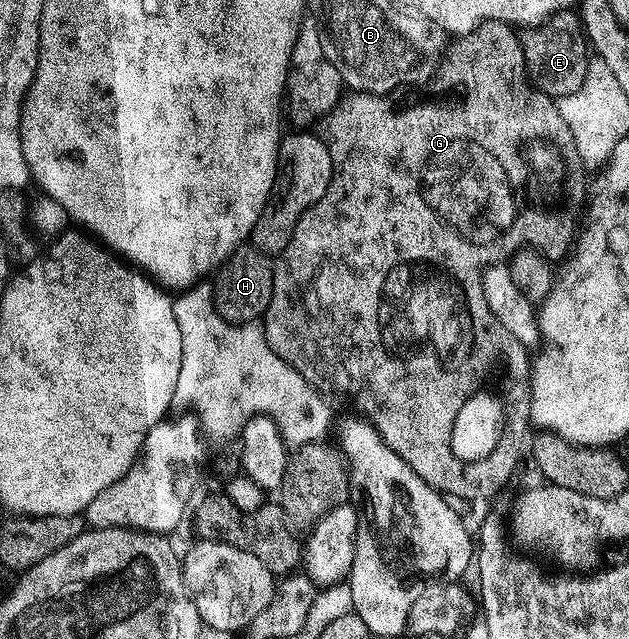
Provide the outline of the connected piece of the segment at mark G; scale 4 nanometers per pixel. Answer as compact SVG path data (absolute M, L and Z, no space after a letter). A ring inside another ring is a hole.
M491 20L491 21L490 21L490 22L481 22L481 23L479 23L479 24L478 24L478 26L477 26L477 27L476 27L476 28L474 28L474 29L473 29L473 30L472 30L472 31L471 31L471 32L467 32L467 33L466 33L466 34L462 34L462 35L460 35L460 36L457 36L457 37L454 37L454 38L453 38L453 39L452 39L452 41L450 41L450 42L449 42L449 43L448 43L448 46L447 46L447 49L446 49L446 51L445 51L445 53L444 53L444 55L443 55L443 57L442 57L442 60L441 60L441 63L439 63L439 65L438 65L438 66L437 66L437 71L436 71L436 72L435 72L435 73L433 73L433 77L432 77L432 78L430 78L430 79L429 79L429 81L428 81L428 82L426 82L426 83L424 83L424 86L423 86L423 89L422 89L422 90L425 90L425 91L423 91L423 92L422 92L422 94L409 94L409 93L413 93L413 92L406 92L406 91L405 91L405 90L404 90L404 89L400 89L400 90L391 90L391 91L389 91L389 93L387 93L387 94L367 94L367 93L364 93L364 92L349 92L349 93L346 93L346 94L345 94L345 95L344 95L344 97L342 97L342 99L341 99L341 101L339 101L339 102L337 102L337 103L336 103L336 104L335 104L335 106L334 106L334 107L333 107L333 108L331 108L331 110L330 110L330 111L329 111L329 113L328 113L328 114L326 114L326 115L325 115L325 116L324 116L324 118L323 118L323 121L322 121L322 122L321 122L321 123L320 123L320 126L319 126L319 133L320 133L320 135L321 135L321 137L322 137L322 138L324 138L324 139L325 139L325 143L326 143L326 144L327 144L327 148L328 148L328 149L329 149L329 151L330 151L330 152L331 152L331 160L332 160L332 161L333 161L333 175L332 175L332 176L331 176L331 184L330 184L330 185L329 185L329 187L328 187L328 188L327 188L327 192L326 192L326 193L325 193L325 194L324 194L324 196L322 196L322 197L321 197L321 199L320 199L320 200L318 200L318 202L316 202L316 204L315 204L315 205L314 205L314 206L312 206L312 207L311 207L311 208L307 208L307 212L303 212L303 216L299 216L299 220L298 220L298 221L297 221L297 223L296 223L296 224L295 224L295 232L291 232L291 240L287 240L287 248L283 248L283 249L282 249L282 250L281 250L281 252L280 252L280 254L278 254L278 255L276 255L276 258L275 258L275 261L274 261L274 262L273 262L273 283L272 283L272 284L271 284L271 304L267 304L267 308L266 308L266 309L265 309L265 312L264 312L264 315L263 315L263 329L264 329L264 331L265 331L265 339L266 339L266 340L267 340L267 344L271 344L271 348L272 348L272 349L273 349L273 350L274 350L274 352L276 352L276 353L277 353L277 354L278 354L278 356L279 356L279 357L281 357L281 359L283 359L283 360L284 360L284 361L285 361L285 362L286 362L286 363L287 363L287 364L291 364L291 365L292 365L292 366L296 366L296 367L297 367L297 369L298 369L298 370L300 370L300 371L302 371L302 372L304 372L304 373L305 373L305 374L306 374L306 375L309 375L309 376L312 376L312 377L313 377L313 378L314 378L314 379L317 379L317 378L322 378L322 380L323 380L323 381L325 381L325 382L330 382L330 384L331 384L331 385L333 385L333 386L334 386L334 388L335 388L335 389L337 389L337 390L338 390L338 392L339 392L339 393L341 393L341 394L346 394L346 396L347 396L347 397L349 397L349 398L350 398L350 400L351 400L351 401L353 401L353 402L354 402L354 404L355 404L355 405L357 405L357 410L356 410L356 413L357 413L357 414L358 414L358 415L361 415L361 416L364 416L364 417L365 417L365 418L366 418L366 419L368 419L368 421L370 421L370 422L372 422L372 423L373 423L373 427L374 427L374 428L376 428L376 430L377 430L377 431L379 431L379 432L380 432L380 434L381 434L381 437L382 437L382 438L384 438L384 439L385 439L385 441L386 441L386 442L388 442L388 443L389 443L389 445L390 445L390 446L392 446L392 447L393 447L393 449L394 449L394 450L396 450L396 451L397 451L397 454L398 454L398 455L399 455L399 456L403 456L403 460L407 460L407 464L411 464L411 468L415 468L415 472L416 472L416 473L417 473L417 474L418 474L418 475L419 475L419 476L420 476L420 477L421 477L421 478L422 478L422 479L423 479L423 481L424 481L424 482L426 482L426 483L427 483L427 484L431 484L431 485L432 485L432 486L433 486L433 487L434 487L434 488L436 488L436 490L439 490L439 491L441 491L441 493L442 493L442 494L444 494L444 495L446 495L446 496L448 496L448 497L449 497L449 498L450 498L450 499L453 499L453 500L458 500L458 499L457 499L457 498L462 498L462 500L463 500L463 501L465 501L465 502L485 502L485 501L487 501L487 500L488 500L488 498L493 498L493 497L495 497L495 496L496 496L496 494L497 494L497 493L499 493L499 492L500 492L500 490L501 490L501 489L503 489L503 488L504 488L504 486L505 486L505 485L507 485L507 484L508 484L508 482L509 482L509 481L511 481L511 480L512 480L512 478L513 478L513 469L515 469L515 468L516 468L516 466L517 466L517 461L519 461L519 460L520 460L520 458L521 458L521 449L523 449L523 448L524 448L524 446L525 446L525 429L527 429L527 428L528 428L528 429L530 429L530 426L531 426L531 419L530 419L530 417L529 417L529 375L530 375L530 373L531 373L531 354L529 354L529 353L530 353L530 351L529 351L529 350L528 350L528 349L527 349L527 348L526 348L526 346L524 346L524 345L523 345L523 344L522 344L522 342L520 342L520 341L519 341L519 340L515 340L515 336L511 336L511 332L507 332L507 328L503 328L503 324L499 324L499 320L495 320L495 312L491 312L491 308L487 308L487 300L486 300L486 299L485 299L485 297L484 297L484 296L483 296L483 280L482 280L482 279L481 279L481 272L482 272L482 270L484 270L484 269L485 269L485 267L486 267L486 266L488 266L488 264L490 264L490 263L496 263L496 262L497 262L497 261L500 261L500 260L508 260L508 259L510 259L510 258L512 258L512 256L513 256L513 254L514 254L514 252L515 252L515 251L516 251L516 250L517 250L517 249L518 249L518 248L520 248L520 247L521 247L521 246L536 246L536 247L537 247L537 249L538 249L538 250L540 250L540 251L541 251L541 253L542 253L542 254L544 254L544 255L545 255L545 257L546 257L546 258L548 258L548 259L550 259L550 260L561 260L561 259L564 259L564 258L565 258L565 257L566 257L566 255L568 255L568 254L569 254L569 253L570 253L570 250L571 250L571 247L572 247L572 246L573 246L573 245L574 245L574 242L575 242L575 235L576 235L576 234L577 234L577 233L578 233L578 230L579 230L579 223L580 223L580 222L581 222L581 221L582 221L582 218L583 218L583 207L584 207L584 206L585 206L585 205L586 205L586 202L587 202L587 178L586 178L586 182L585 182L585 174L587 174L587 168L586 168L586 167L585 167L585 165L584 165L584 164L582 164L582 163L581 163L581 157L580 157L580 156L579 156L579 148L575 148L575 136L571 136L571 128L567 128L567 120L563 120L563 116L559 116L559 108L558 108L558 107L557 107L557 103L556 103L556 101L554 101L554 99L552 99L552 98L550 98L550 97L549 97L549 95L547 95L547 94L545 94L545 93L543 93L543 92L542 92L542 91L541 91L541 90L538 90L538 89L537 89L537 87L536 87L536 86L534 86L534 85L533 85L533 83L532 83L532 82L530 82L530 80L529 80L529 73L527 73L527 72L526 72L526 70L525 70L525 57L524 57L524 56L523 56L523 48L522 48L522 47L521 47L521 40L520 40L520 37L519 37L519 34L518 34L518 31L517 31L517 30L516 30L516 29L514 29L514 27L513 27L513 26L512 26L512 25L510 25L510 23L509 23L509 22L508 22L508 21L503 21L503 22L500 22L500 21L499 21L499 20ZM500 358L502 358L502 360L503 360L503 361L505 361L505 362L506 362L506 364L507 364L507 365L509 365L509 382L510 382L510 384L511 384L511 385L513 385L513 386L509 386L509 387L507 387L507 388L506 388L506 390L505 390L505 394L506 394L506 396L507 396L507 397L509 397L509 398L510 398L510 400L511 400L511 401L513 401L513 402L508 402L508 401L506 401L506 402L505 402L505 403L504 403L504 422L503 422L503 424L502 424L502 434L501 434L501 435L500 435L500 436L499 436L499 440L498 440L498 443L497 443L497 444L496 444L496 446L495 446L495 450L494 450L494 451L493 451L493 452L491 452L491 454L490 454L490 455L489 455L489 456L487 456L487 458L486 458L486 459L481 459L481 460L475 460L475 461L474 461L474 462L464 462L464 461L463 461L463 460L461 460L461 459L460 459L460 458L459 458L459 457L457 457L457 456L455 456L455 452L453 452L453 451L452 451L452 429L453 429L453 428L454 428L454 427L455 427L455 418L456 418L456 416L457 416L457 415L458 415L458 414L459 414L459 410L460 410L460 408L461 408L461 407L463 407L463 404L465 404L465 403L467 403L467 400L468 400L468 398L469 398L469 397L471 397L471 396L472 396L472 395L473 395L473 394L475 394L475 393L476 393L476 392L478 392L478 391L480 391L480 390L481 390L481 389L482 389L482 387L484 387L484 386L485 386L485 385L486 385L486 384L484 384L484 382L485 382L485 377L487 377L487 376L488 376L488 374L489 374L489 373L491 373L491 372L492 372L492 370L493 370L493 365L495 365L495 364L496 364L496 362L497 362L497 361L499 361L499 360L500 360Z

